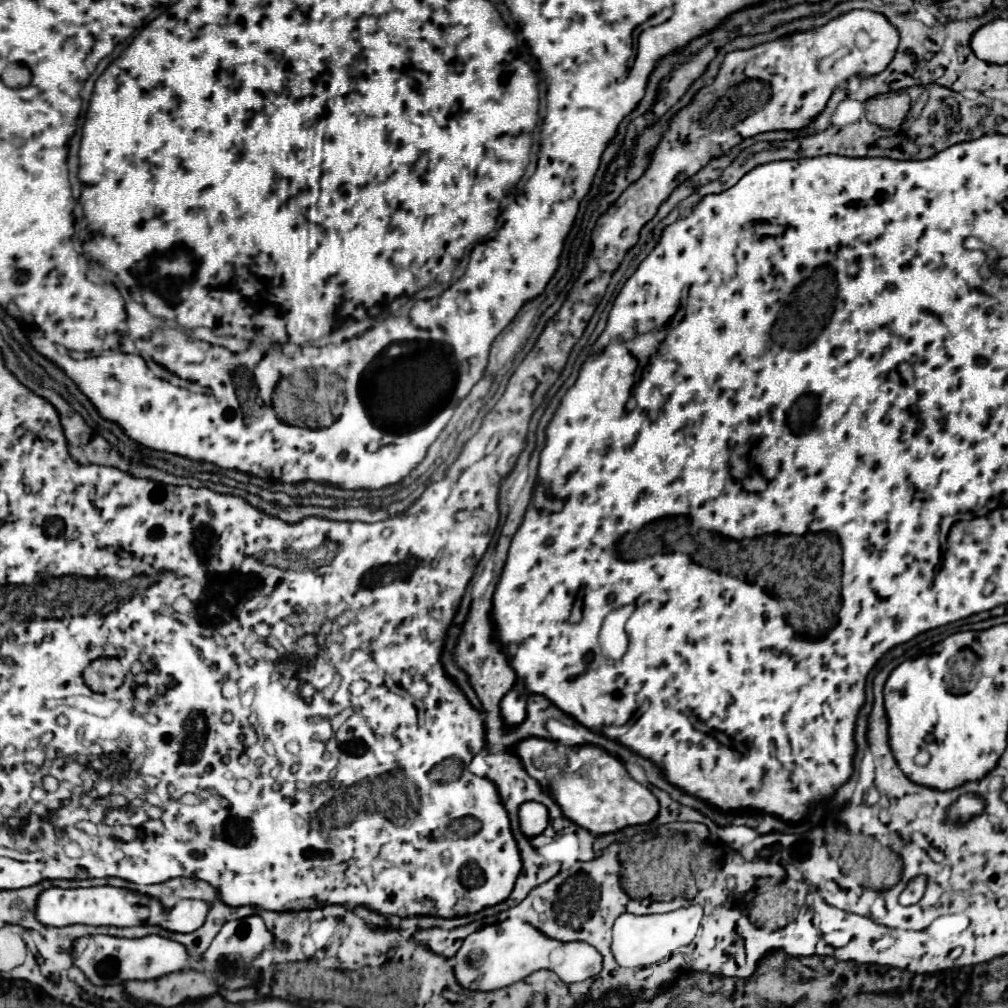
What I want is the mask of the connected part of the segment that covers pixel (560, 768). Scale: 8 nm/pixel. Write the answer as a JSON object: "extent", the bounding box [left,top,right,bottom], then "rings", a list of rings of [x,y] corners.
{"extent":[512,737,658,835],"rings":[[[526,737],[512,747],[512,753],[522,759],[530,777],[540,779],[540,785],[562,805],[568,819],[594,835],[612,833],[626,825],[642,825],[656,817],[658,799],[650,789],[634,781],[620,759],[596,745],[560,745],[556,741]]]}

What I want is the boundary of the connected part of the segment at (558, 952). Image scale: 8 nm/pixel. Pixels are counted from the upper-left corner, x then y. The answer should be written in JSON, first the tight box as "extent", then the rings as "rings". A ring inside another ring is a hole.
{"extent":[454,917,602,991],"rings":[[[508,917],[506,921],[484,925],[482,929],[470,933],[464,939],[462,947],[458,949],[454,965],[456,979],[464,989],[482,989],[482,991],[506,987],[538,969],[554,971],[556,975],[560,975],[564,983],[578,983],[588,977],[596,977],[600,973],[602,957],[588,943],[582,941],[562,943],[544,935],[526,921]]]}

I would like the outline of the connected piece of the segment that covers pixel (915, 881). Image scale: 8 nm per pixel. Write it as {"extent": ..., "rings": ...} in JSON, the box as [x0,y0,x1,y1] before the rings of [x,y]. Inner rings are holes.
{"extent":[900,875,926,905],"rings":[[[916,875],[908,881],[906,889],[900,893],[900,903],[902,905],[912,905],[912,903],[918,903],[924,895],[924,889],[926,889],[926,875]]]}

